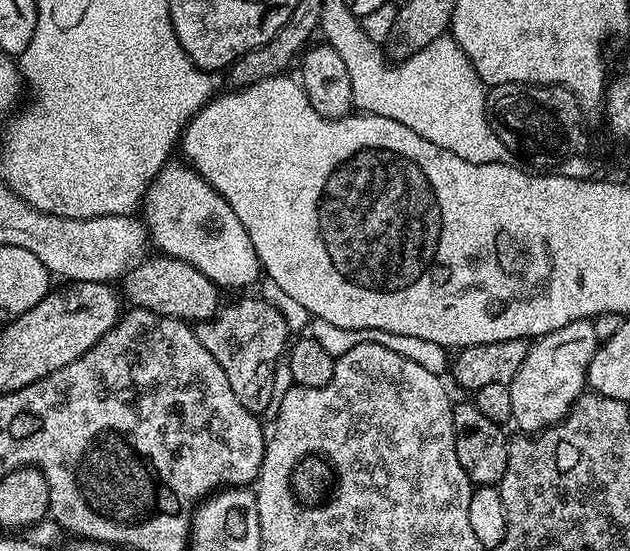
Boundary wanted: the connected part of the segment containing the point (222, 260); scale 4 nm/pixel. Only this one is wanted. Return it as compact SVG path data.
M166 164L158 172L156 179L144 194L142 203L142 221L148 227L151 245L156 246L161 255L178 260L186 260L186 264L194 264L198 272L202 272L218 288L229 286L232 290L240 290L243 286L252 286L262 278L260 261L254 252L254 244L250 244L250 236L234 210L226 200L206 181L198 171L187 164L172 166Z

